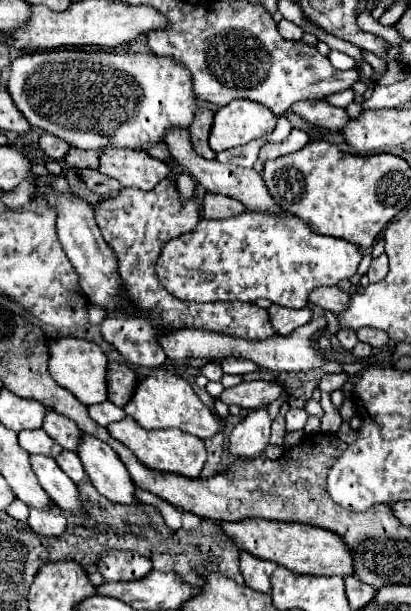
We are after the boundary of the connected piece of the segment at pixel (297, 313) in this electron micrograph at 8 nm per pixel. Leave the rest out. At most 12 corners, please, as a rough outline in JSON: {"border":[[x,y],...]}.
{"border":[[269,306],[279,334],[289,334],[311,320],[311,308]]}

